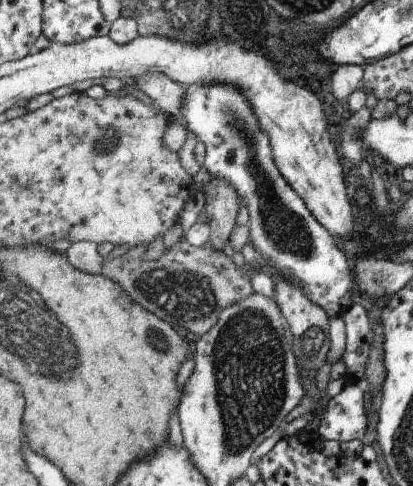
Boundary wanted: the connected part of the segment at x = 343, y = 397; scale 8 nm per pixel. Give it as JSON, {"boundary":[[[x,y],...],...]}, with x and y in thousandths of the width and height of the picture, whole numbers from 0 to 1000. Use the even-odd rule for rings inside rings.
{"boundary":[[[838,790],[833,802],[799,819],[789,831],[789,852],[775,864],[770,897],[780,905],[852,909],[877,905],[886,889],[891,856],[881,856],[881,802],[857,790]]]}

